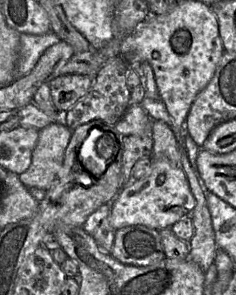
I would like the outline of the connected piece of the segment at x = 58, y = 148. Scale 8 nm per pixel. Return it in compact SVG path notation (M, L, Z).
M52 123L39 130L39 137L32 154L30 167L19 175L21 182L29 188L49 190L63 166L65 150L73 130L64 123Z

